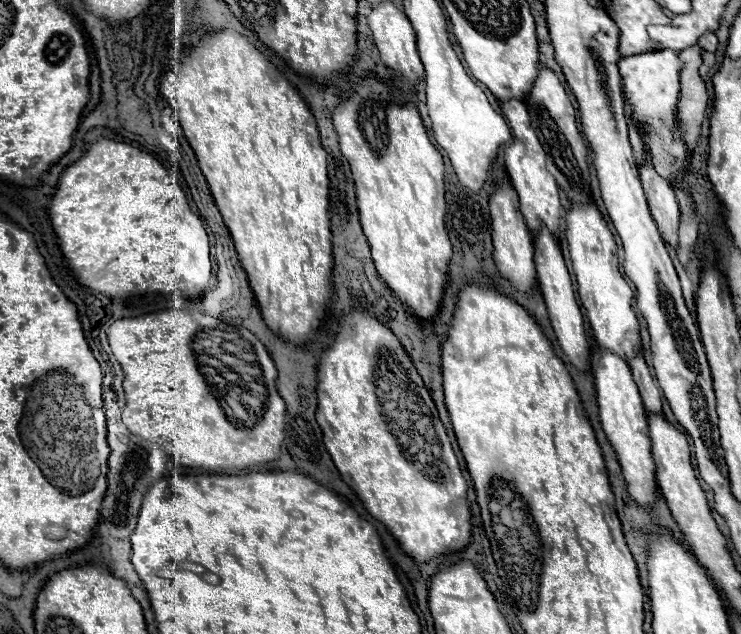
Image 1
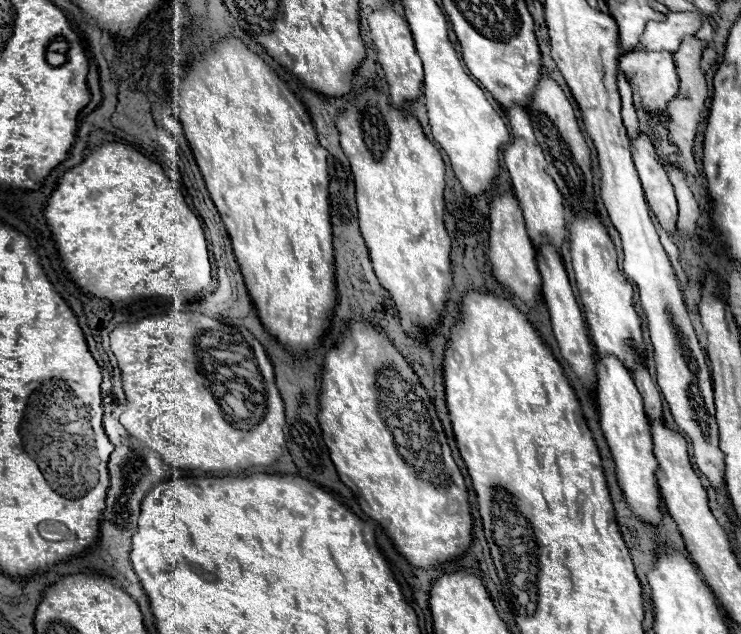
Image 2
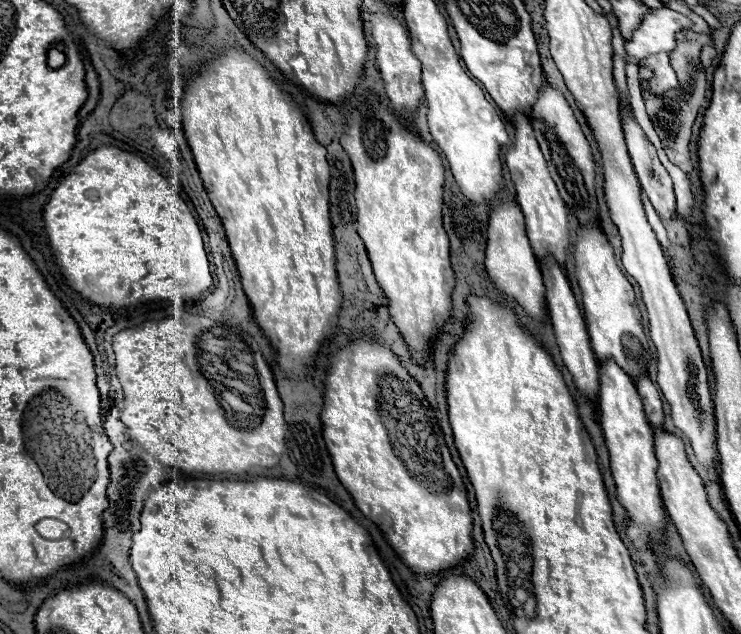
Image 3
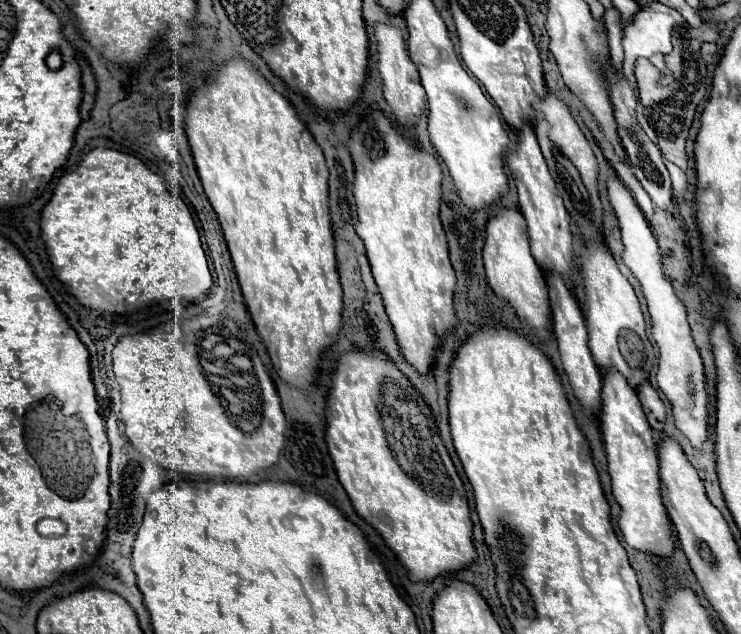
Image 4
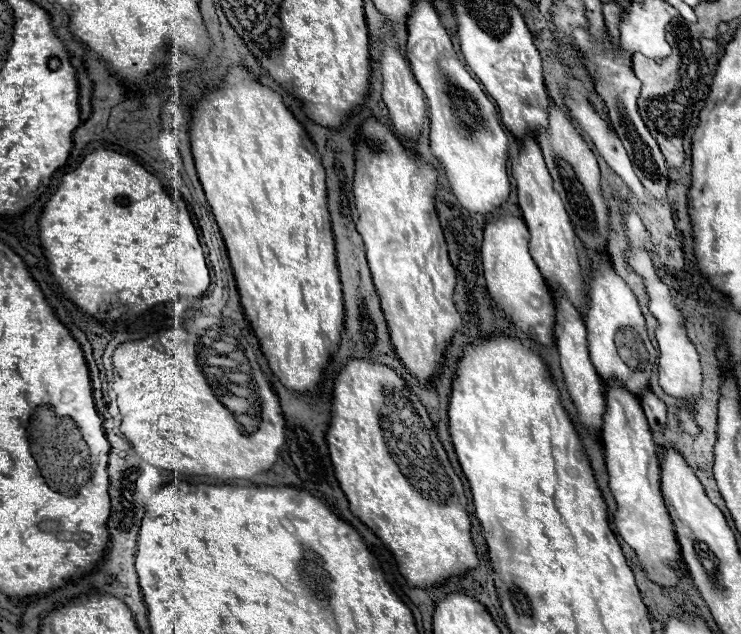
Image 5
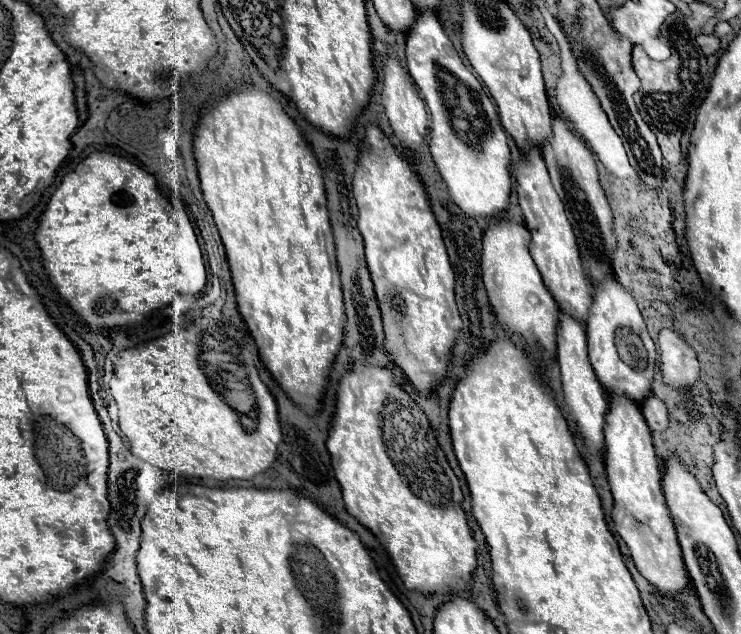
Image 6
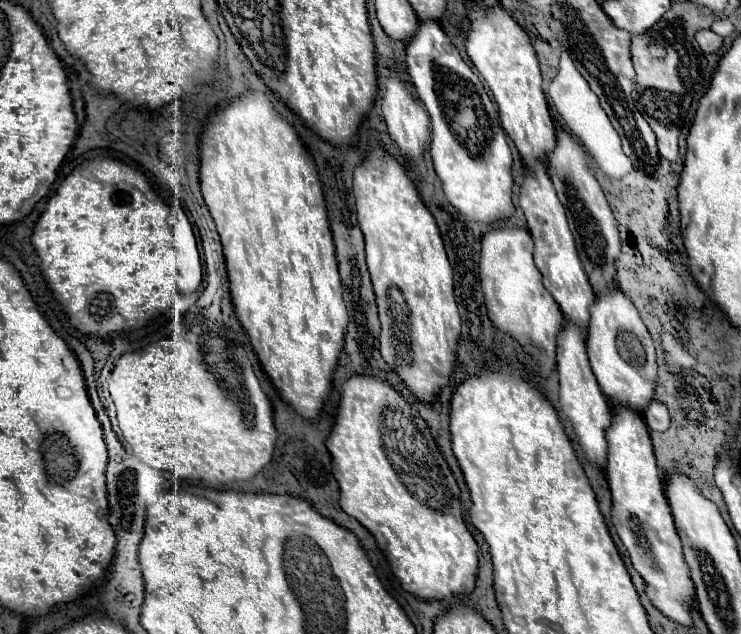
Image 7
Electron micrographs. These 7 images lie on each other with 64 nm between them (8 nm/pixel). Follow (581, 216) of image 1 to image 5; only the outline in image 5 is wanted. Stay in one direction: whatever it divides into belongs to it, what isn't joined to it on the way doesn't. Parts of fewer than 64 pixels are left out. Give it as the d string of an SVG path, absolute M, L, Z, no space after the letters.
M602 262L600 264L600 270L592 274L590 278L590 294L588 294L588 314L584 318L586 322L586 328L588 328L588 346L590 346L590 360L596 368L596 372L600 374L600 378L604 382L620 382L628 392L640 396L642 390L648 388L648 382L650 382L650 376L652 376L652 362L650 366L640 372L640 370L632 370L628 368L618 352L616 352L616 346L614 346L614 336L616 336L616 330L620 326L630 326L634 328L646 342L648 350L654 354L652 350L652 344L648 340L648 334L646 334L646 324L644 324L644 316L640 312L640 306L632 294L632 290L626 286L626 282L616 274L616 270L612 268L610 262Z

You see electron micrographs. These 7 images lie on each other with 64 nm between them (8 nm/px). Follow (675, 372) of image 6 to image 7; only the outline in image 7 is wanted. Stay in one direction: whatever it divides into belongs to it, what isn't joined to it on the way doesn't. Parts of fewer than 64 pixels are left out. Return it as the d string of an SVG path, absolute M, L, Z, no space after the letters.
M662 334L662 346L666 350L666 360L668 360L668 370L670 372L684 372L684 370L692 370L694 366L694 358L682 348L680 342L674 340L672 334Z

